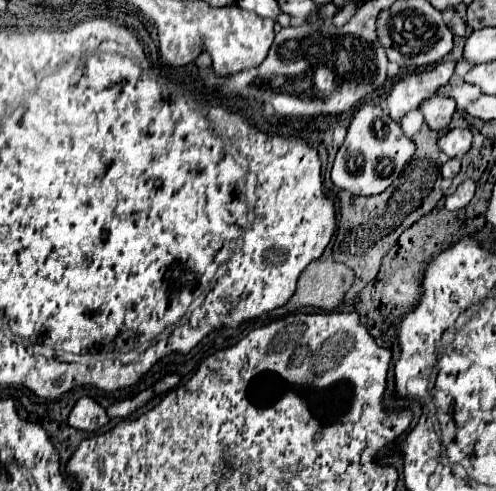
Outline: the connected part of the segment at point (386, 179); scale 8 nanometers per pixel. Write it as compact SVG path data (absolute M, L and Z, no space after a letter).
M364 104L354 114L344 144L340 146L334 166L332 182L336 188L348 190L354 196L374 196L384 192L402 172L402 168L414 156L414 142L404 136L400 124L396 124L386 110L374 104Z

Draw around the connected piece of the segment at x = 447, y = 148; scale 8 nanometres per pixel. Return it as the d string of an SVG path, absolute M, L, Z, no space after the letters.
M468 128L450 130L438 140L438 146L448 158L462 158L472 146L472 134Z

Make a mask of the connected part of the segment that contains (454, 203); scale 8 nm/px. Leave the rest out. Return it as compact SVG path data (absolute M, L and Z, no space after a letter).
M472 180L462 182L462 184L456 188L456 192L454 192L452 196L446 198L446 208L448 208L450 212L464 208L464 206L472 200L472 196L474 196L474 188L476 188L476 184L474 184Z

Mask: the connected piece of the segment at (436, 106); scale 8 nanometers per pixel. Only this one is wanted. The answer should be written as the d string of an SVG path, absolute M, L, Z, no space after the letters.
M434 96L420 106L420 112L424 114L424 120L432 130L442 132L452 122L452 116L456 112L456 102L454 102L454 98Z

